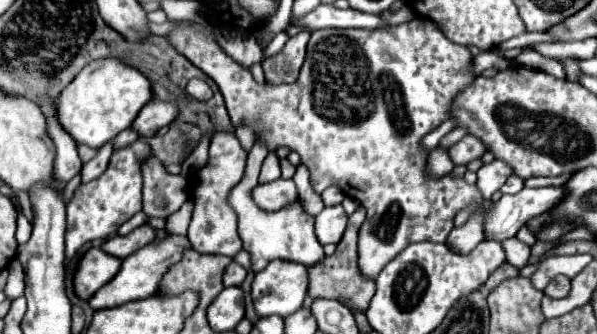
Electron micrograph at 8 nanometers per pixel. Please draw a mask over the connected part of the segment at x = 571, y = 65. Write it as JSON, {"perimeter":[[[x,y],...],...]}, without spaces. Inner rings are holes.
{"perimeter":[[[566,58],[558,60],[564,70],[566,70],[566,74],[568,74],[568,80],[572,82],[576,82],[576,76],[578,76],[578,72],[580,72],[580,68],[578,68],[578,60],[574,60],[574,58]]]}

